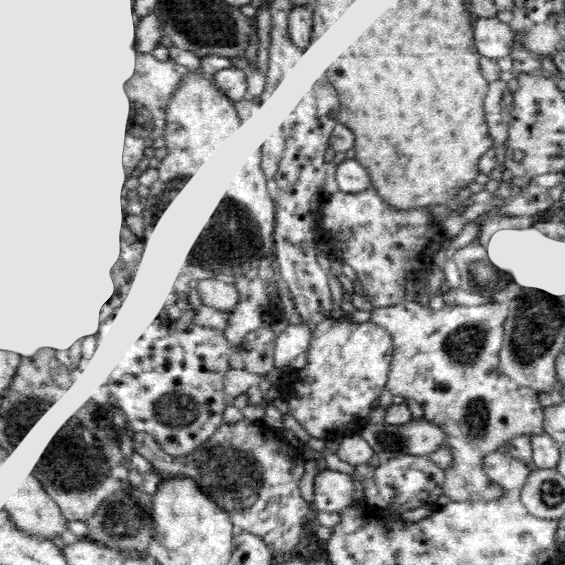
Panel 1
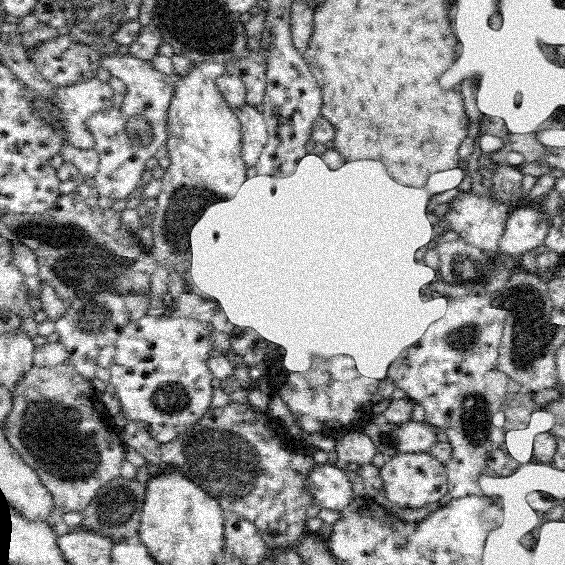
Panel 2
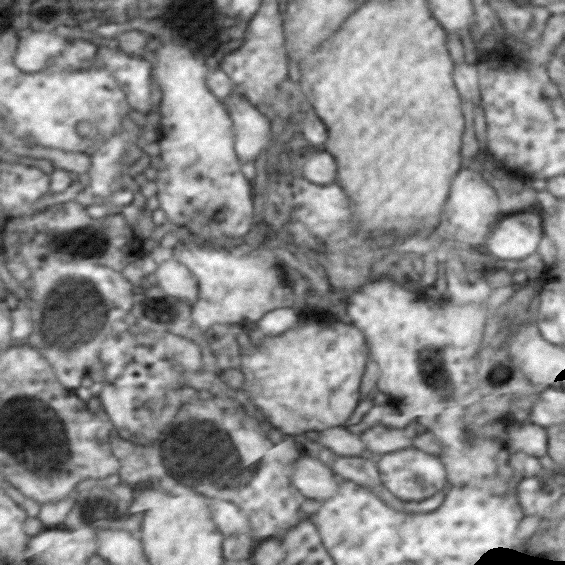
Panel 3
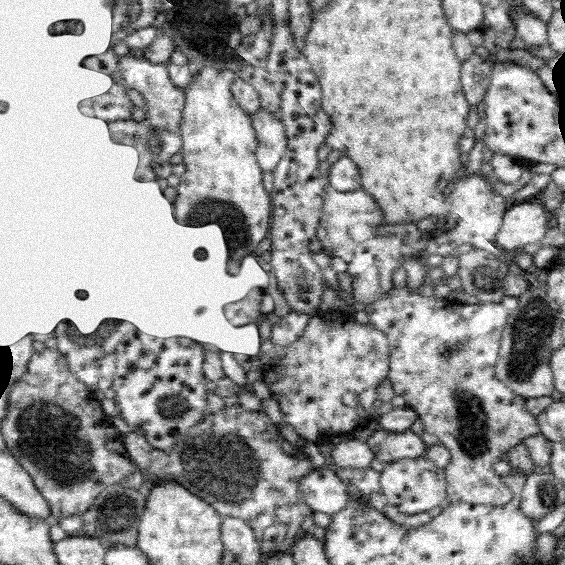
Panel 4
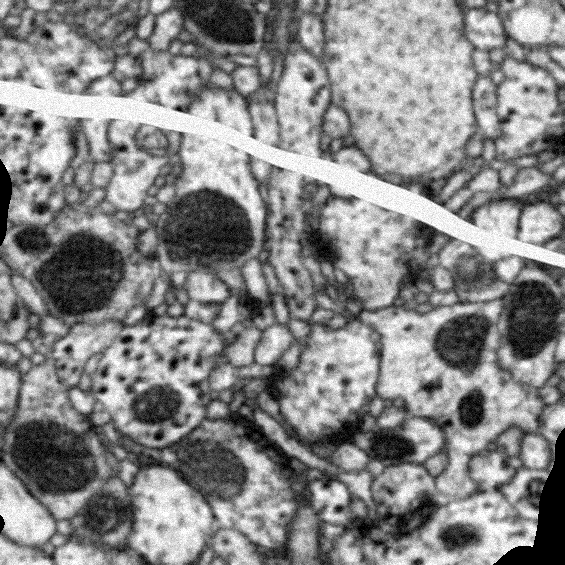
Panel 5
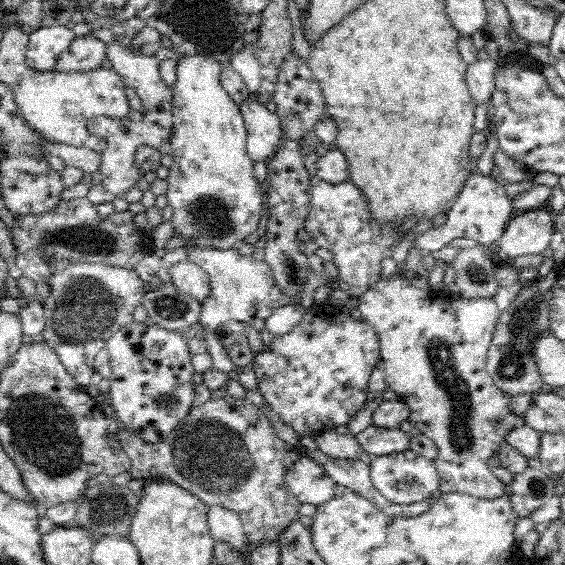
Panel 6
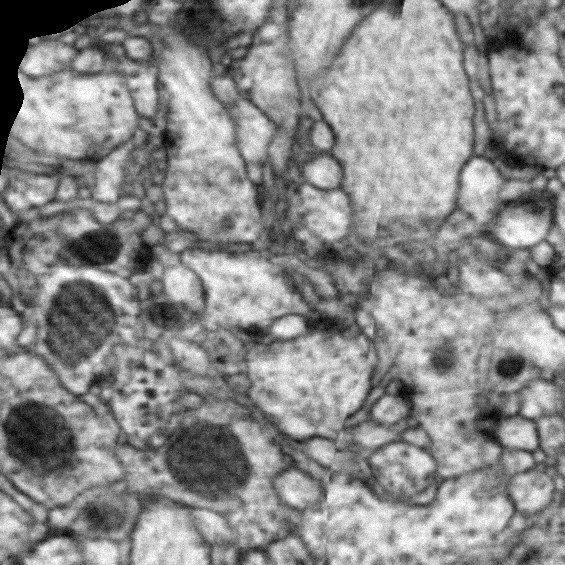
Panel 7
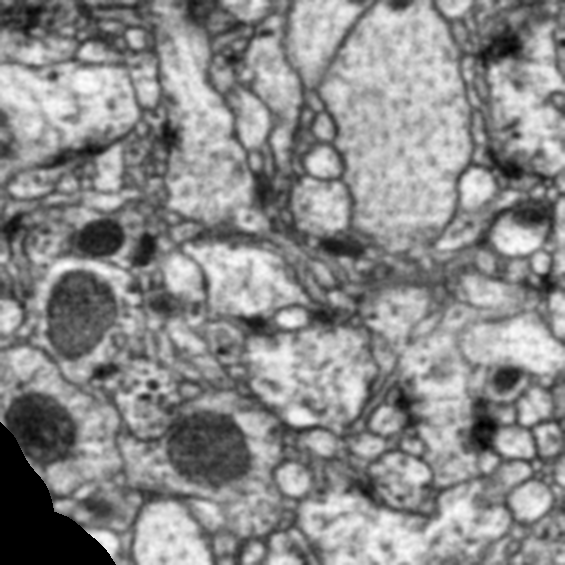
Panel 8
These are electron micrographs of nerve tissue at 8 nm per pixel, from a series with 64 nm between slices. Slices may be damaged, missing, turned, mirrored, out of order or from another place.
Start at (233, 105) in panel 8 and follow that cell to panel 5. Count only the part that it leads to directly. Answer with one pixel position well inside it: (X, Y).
(268, 131)

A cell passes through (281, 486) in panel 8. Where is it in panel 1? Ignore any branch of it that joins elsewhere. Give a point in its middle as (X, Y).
(333, 492)

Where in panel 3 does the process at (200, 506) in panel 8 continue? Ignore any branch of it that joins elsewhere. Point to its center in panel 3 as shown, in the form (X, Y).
(232, 521)

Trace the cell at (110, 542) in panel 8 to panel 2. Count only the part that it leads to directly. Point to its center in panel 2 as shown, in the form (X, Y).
(133, 562)

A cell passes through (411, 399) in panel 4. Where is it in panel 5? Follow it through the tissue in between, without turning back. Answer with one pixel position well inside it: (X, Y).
(445, 360)

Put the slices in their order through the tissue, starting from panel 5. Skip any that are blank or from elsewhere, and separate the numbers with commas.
5, 1, 2, 4, 6, 3, 7, 8

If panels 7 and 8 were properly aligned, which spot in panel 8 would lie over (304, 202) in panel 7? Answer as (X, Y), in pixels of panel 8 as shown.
(306, 193)

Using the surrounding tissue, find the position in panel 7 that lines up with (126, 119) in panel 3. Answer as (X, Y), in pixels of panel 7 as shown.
(134, 125)

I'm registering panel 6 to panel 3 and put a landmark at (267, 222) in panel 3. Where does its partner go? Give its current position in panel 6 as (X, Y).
(277, 219)

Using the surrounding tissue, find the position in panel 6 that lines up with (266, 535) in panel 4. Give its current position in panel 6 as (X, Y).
(258, 528)

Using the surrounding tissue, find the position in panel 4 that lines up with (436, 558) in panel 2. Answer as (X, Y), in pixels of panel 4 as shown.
(435, 564)

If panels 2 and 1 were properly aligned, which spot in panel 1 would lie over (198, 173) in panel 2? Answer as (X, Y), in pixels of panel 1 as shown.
(194, 163)

